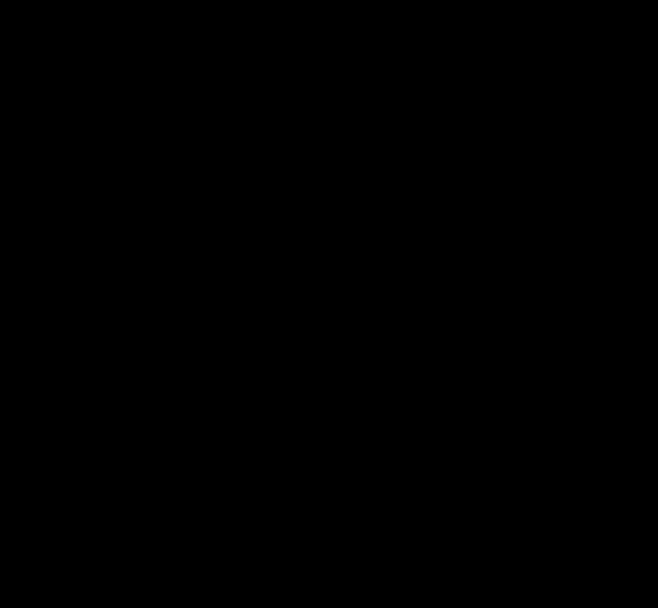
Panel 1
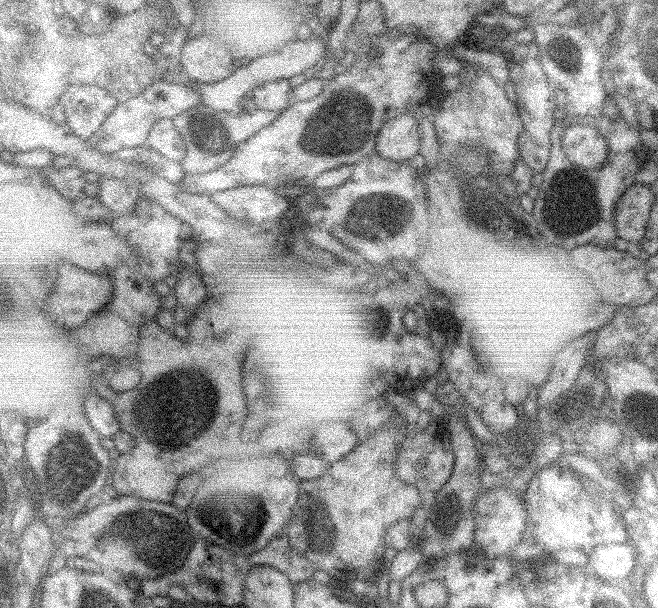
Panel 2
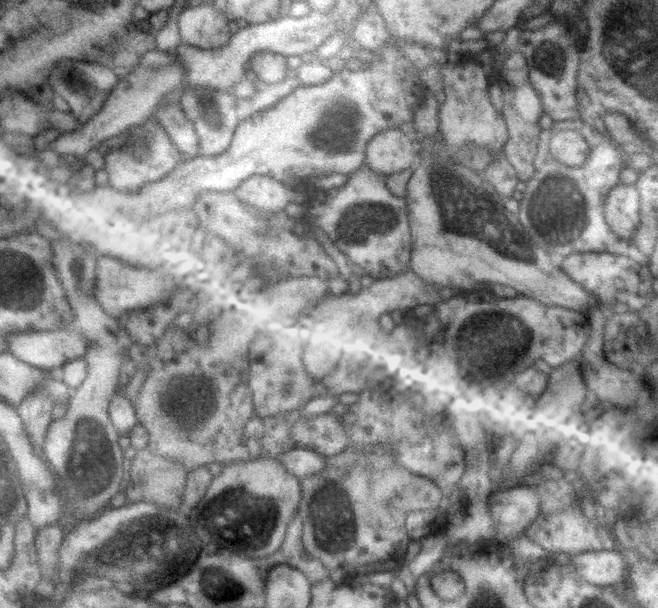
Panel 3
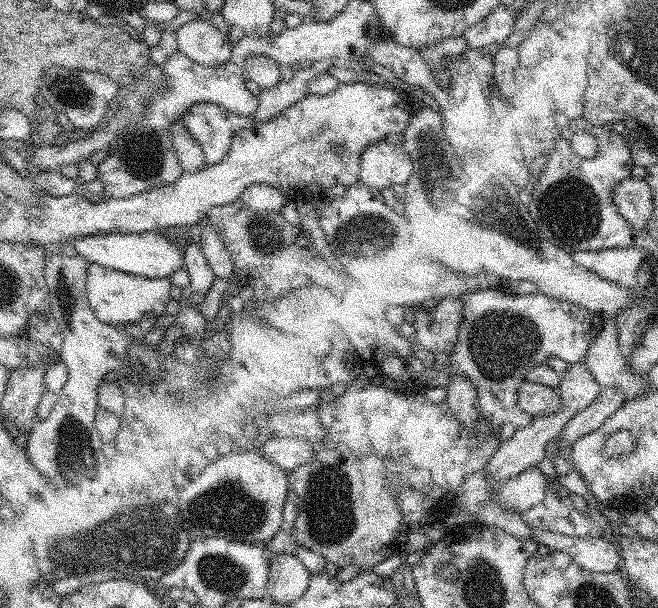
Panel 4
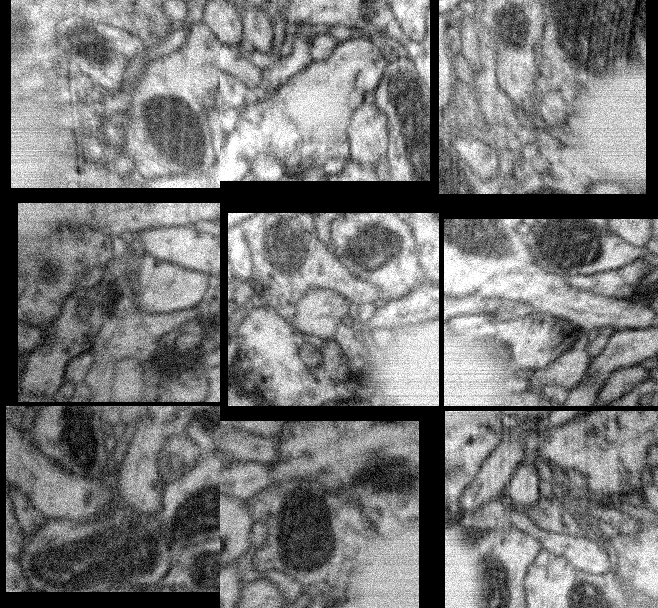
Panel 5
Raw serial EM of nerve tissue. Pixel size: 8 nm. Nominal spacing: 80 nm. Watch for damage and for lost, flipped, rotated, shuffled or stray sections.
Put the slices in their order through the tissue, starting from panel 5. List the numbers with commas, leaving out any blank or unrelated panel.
5, 4, 3, 2

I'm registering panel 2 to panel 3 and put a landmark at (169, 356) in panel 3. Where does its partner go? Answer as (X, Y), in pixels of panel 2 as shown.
(150, 366)

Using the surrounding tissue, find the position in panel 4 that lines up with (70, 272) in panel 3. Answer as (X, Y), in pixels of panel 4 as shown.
(54, 277)

